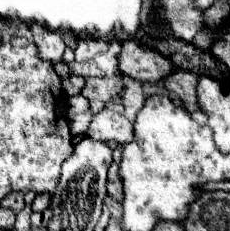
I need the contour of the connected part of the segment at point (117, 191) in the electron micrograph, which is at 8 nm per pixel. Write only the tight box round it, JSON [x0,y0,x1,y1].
[107,162,123,203]

